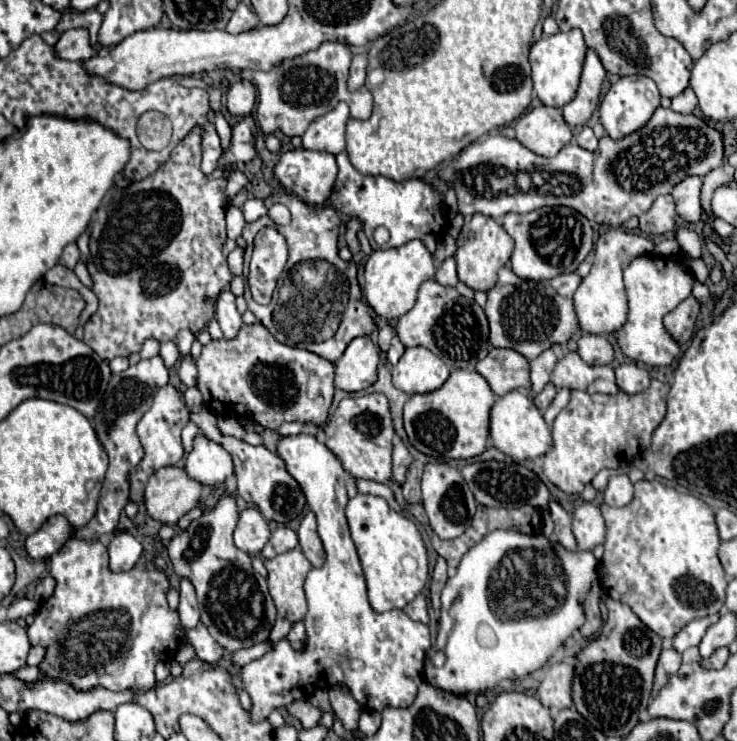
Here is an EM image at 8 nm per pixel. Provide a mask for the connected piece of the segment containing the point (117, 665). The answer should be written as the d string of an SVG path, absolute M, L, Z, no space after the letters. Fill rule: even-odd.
M71 538L57 554L51 556L49 574L57 582L55 592L47 602L43 602L35 614L35 622L27 628L31 644L47 648L47 656L41 662L41 672L45 676L65 680L79 690L95 687L149 690L155 686L153 664L169 660L173 652L169 646L169 628L175 638L177 630L181 630L181 638L195 648L195 656L199 660L217 664L223 658L223 648L215 644L201 622L189 630L177 624L177 610L169 610L167 606L169 580L159 568L133 568L129 572L115 574L109 570L107 548L101 540ZM135 656L137 678L131 678L131 660L135 660Z

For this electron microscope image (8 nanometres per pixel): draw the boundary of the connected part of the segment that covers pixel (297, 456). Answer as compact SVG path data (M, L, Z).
M297 434L297 436L279 436L277 454L287 466L287 472L299 482L307 496L309 508L317 514L317 532L325 546L327 558L321 568L313 568L305 580L305 594L309 612L305 616L305 628L307 628L307 646L305 650L297 652L291 648L287 640L275 642L273 650L267 652L263 658L243 666L243 684L253 700L253 708L249 710L253 720L265 720L275 708L287 706L293 700L305 700L309 698L317 688L331 688L335 684L343 684L351 690L353 698L369 710L381 712L383 708L407 708L413 704L419 684L423 682L423 662L425 652L431 648L431 634L429 628L421 622L411 620L403 610L391 610L377 614L369 600L367 600L367 588L365 578L361 570L361 562L355 550L355 544L349 534L349 526L345 520L345 506L347 506L347 490L345 480L349 474L343 470L339 458L315 436L309 434Z

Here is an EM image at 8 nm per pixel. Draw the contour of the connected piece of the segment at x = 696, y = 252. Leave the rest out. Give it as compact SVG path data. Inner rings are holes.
M681 228L677 230L677 242L681 250L691 254L691 258L701 258L701 236L693 228Z

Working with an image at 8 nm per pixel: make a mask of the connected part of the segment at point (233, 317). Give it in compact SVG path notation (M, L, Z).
M223 290L215 302L215 318L227 340L235 338L241 328L241 314L235 308L235 296L229 290Z

